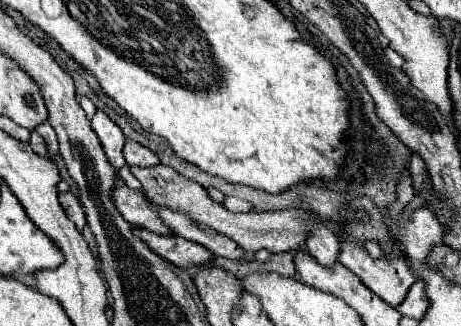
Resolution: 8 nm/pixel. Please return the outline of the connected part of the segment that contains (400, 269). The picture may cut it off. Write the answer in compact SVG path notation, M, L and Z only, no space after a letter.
M342 241L340 263L354 271L370 291L392 307L398 307L404 301L408 289L416 281L416 275L404 257L390 253L386 259L372 259L362 247L348 241Z

